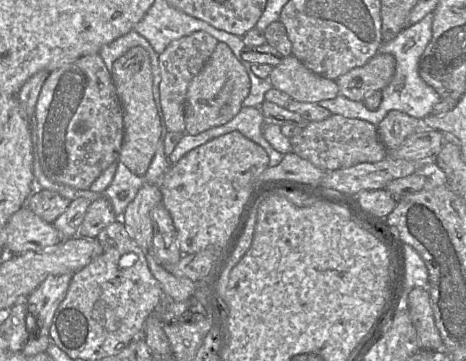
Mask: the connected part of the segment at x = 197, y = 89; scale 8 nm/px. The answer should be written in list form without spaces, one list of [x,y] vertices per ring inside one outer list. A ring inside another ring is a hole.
[[[219,42],[208,62],[189,84],[185,104],[186,133],[197,135],[232,120],[243,107],[250,87],[250,78],[243,64],[226,43]]]

